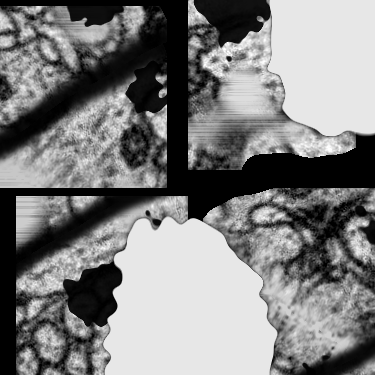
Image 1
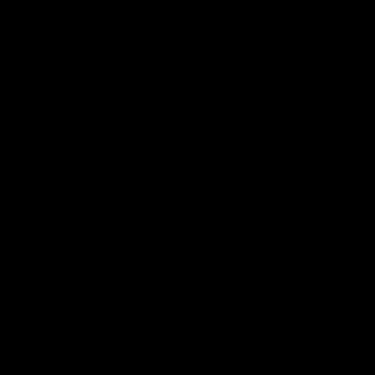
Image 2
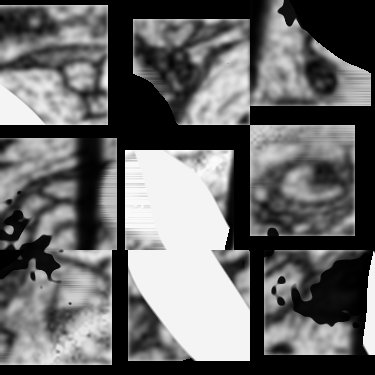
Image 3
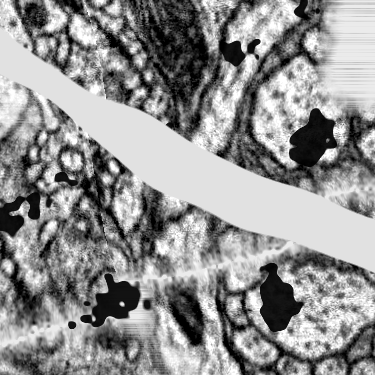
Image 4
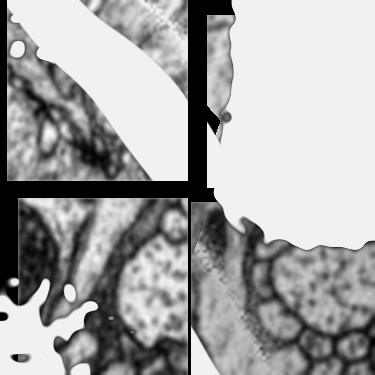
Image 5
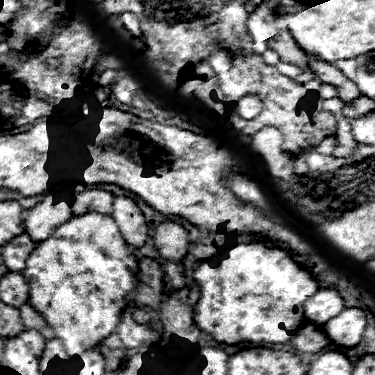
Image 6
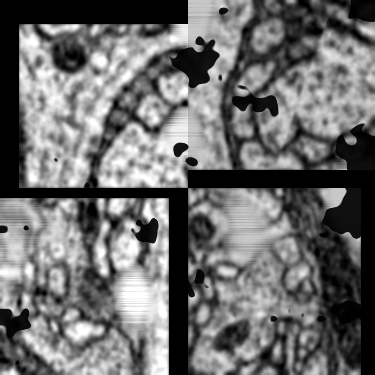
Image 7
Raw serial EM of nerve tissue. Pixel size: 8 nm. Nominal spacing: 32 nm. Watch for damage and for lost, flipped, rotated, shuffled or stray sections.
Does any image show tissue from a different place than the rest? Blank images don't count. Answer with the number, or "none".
none

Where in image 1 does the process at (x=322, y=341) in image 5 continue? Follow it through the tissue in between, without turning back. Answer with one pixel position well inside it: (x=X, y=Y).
(x=75, y=365)

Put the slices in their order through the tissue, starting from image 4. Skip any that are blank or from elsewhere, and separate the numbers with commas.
4, 5, 6, 3, 7, 1

